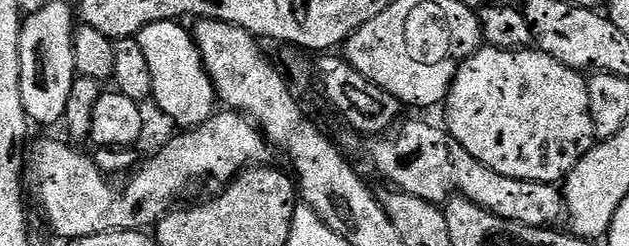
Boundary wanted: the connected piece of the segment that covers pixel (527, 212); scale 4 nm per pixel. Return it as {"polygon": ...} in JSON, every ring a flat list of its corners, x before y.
{"polygon":[[409,121,401,130,399,129,392,135,374,140,377,142,369,149,374,171,383,180,390,181,393,184,390,186,394,190,410,193,438,207,444,206,445,202,454,195,466,197,471,199,471,203,491,211,491,215,499,215,499,219,507,219,511,223,523,223,527,227,536,229,556,226,556,221,566,216,564,192,554,182,511,179,511,175,499,175,499,171,491,171,487,163,479,163,479,159,475,159,475,155,471,155,471,151,467,151,463,143,450,137,444,128,436,129,425,121]]}

